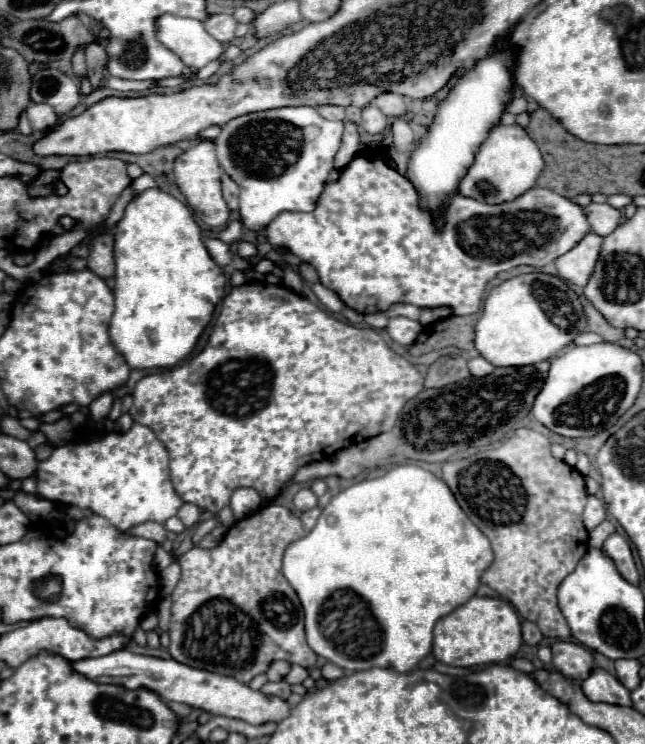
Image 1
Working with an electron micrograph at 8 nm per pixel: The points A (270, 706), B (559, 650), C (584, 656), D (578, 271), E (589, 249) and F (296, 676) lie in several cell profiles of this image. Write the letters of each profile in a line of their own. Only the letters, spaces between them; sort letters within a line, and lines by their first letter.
A
B C
D E
F

